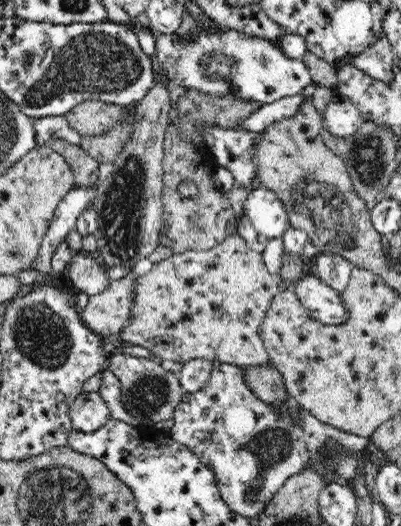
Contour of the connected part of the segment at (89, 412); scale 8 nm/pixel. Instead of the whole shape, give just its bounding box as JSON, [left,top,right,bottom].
[69,391,112,433]

